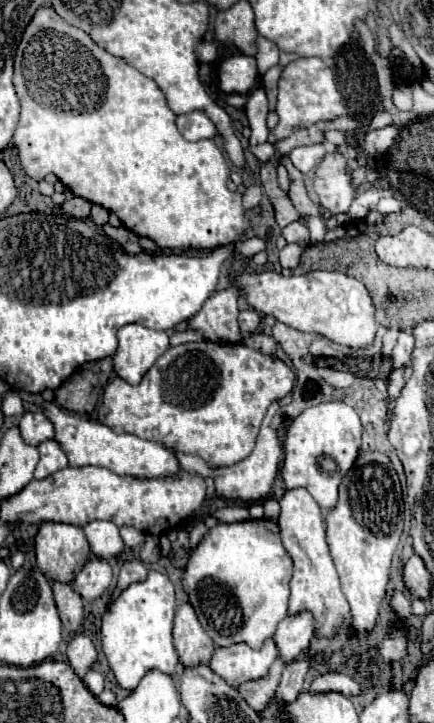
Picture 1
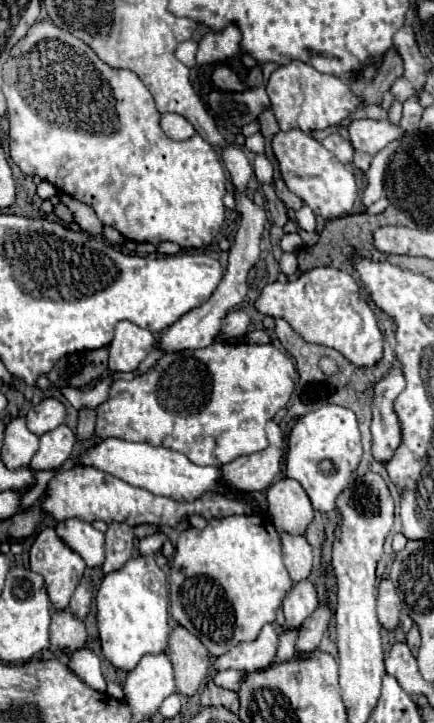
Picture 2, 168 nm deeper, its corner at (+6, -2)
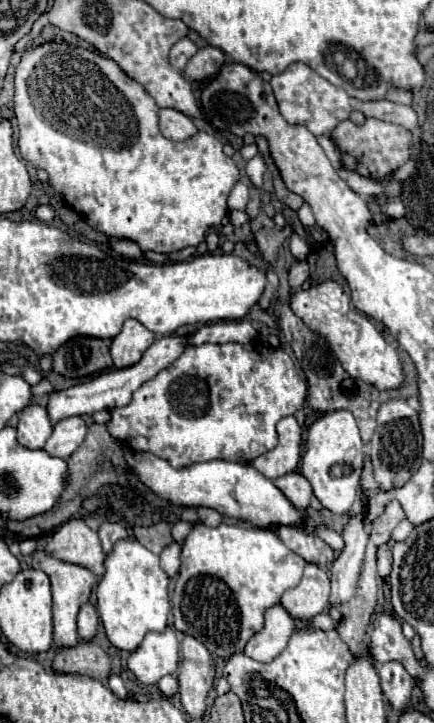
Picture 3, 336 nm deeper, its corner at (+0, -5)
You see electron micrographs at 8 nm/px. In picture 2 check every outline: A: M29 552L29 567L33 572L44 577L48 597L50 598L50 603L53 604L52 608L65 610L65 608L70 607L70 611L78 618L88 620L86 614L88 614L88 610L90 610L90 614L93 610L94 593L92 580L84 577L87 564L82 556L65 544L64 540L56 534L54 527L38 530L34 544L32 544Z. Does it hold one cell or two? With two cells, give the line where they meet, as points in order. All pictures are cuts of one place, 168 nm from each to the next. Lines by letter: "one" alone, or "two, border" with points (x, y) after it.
A: two, border (83, 576), (69, 597), (69, 606)

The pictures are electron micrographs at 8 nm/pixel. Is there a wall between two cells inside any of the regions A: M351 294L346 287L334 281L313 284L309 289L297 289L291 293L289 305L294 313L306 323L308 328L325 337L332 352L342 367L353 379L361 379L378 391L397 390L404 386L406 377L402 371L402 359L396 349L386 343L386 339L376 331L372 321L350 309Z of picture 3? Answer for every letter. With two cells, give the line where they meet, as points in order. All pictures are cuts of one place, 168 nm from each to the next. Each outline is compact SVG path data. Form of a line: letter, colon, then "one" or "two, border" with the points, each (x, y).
A: one

